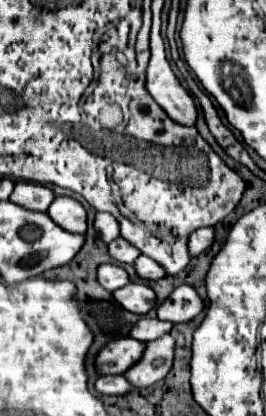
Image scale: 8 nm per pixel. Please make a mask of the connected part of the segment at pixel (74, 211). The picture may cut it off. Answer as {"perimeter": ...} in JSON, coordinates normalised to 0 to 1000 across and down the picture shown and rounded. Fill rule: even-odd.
{"perimeter":[[[211,474],[180,517],[263,560],[323,560],[323,502],[271,474]]]}

